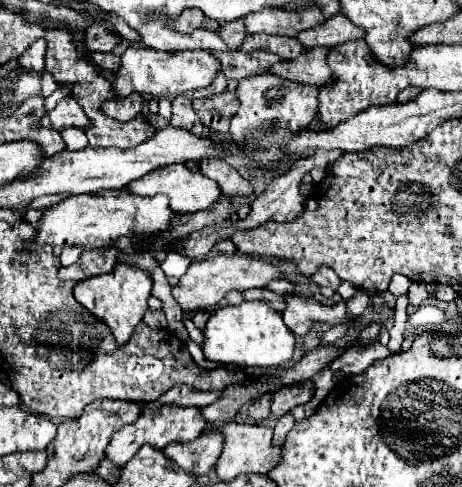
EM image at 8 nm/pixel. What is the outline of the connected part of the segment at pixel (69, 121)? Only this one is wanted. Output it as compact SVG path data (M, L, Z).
M67 97L67 99L59 101L57 107L51 109L43 117L43 125L59 129L59 131L63 131L67 127L77 127L77 129L85 131L87 127L91 127L91 119L85 115L83 107L73 97Z

